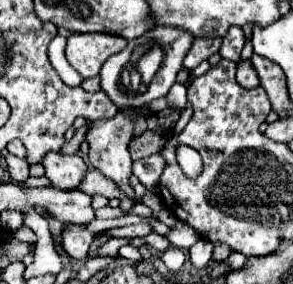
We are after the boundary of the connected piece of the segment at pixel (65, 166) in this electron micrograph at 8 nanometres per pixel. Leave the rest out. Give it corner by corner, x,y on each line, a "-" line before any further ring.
51,151
43,157
41,163
49,181
57,189
75,189
87,171
87,163
79,155
63,155

